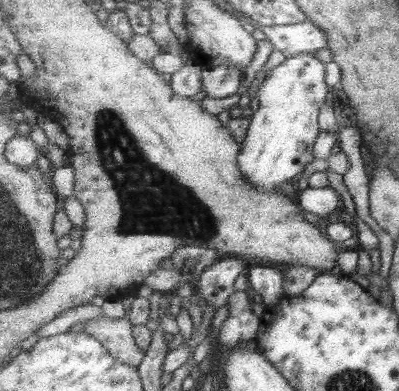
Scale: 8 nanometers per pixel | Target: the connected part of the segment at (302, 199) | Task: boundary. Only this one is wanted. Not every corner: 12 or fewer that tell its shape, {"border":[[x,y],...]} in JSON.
{"border":[[331,186],[308,187],[297,199],[305,212],[330,216],[341,205]]}

